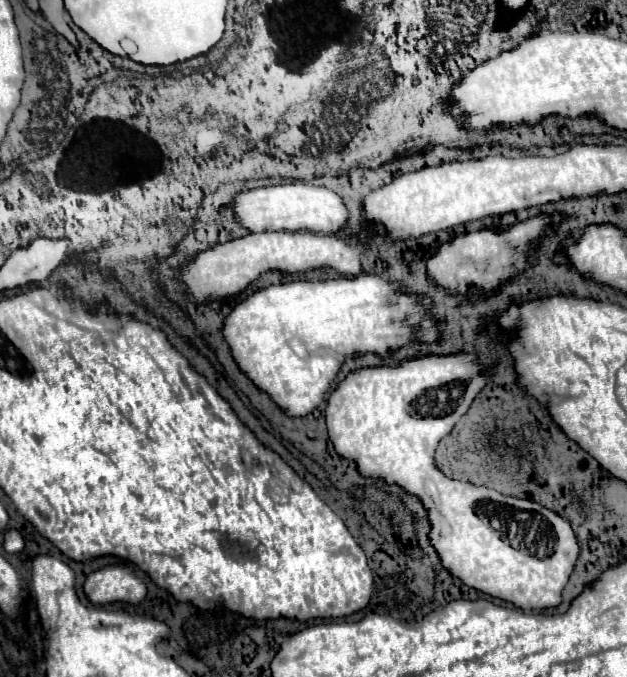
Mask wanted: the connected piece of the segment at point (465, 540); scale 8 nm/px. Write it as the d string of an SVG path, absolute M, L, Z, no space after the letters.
M467 354L425 356L405 360L397 368L361 368L349 374L329 396L325 410L329 438L341 458L357 464L361 476L383 478L387 484L397 484L423 504L431 526L427 536L437 550L443 568L457 576L465 586L511 602L523 610L553 608L561 604L561 592L579 556L579 544L569 522L529 498L505 496L485 486L447 478L435 466L437 444L453 430L485 384L487 378L481 376L481 366Z

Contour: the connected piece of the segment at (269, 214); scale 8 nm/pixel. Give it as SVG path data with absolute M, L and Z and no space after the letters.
M291 182L281 186L245 190L235 198L235 212L237 220L249 232L291 230L291 232L315 232L329 236L343 230L349 222L347 204L337 192L307 182Z

